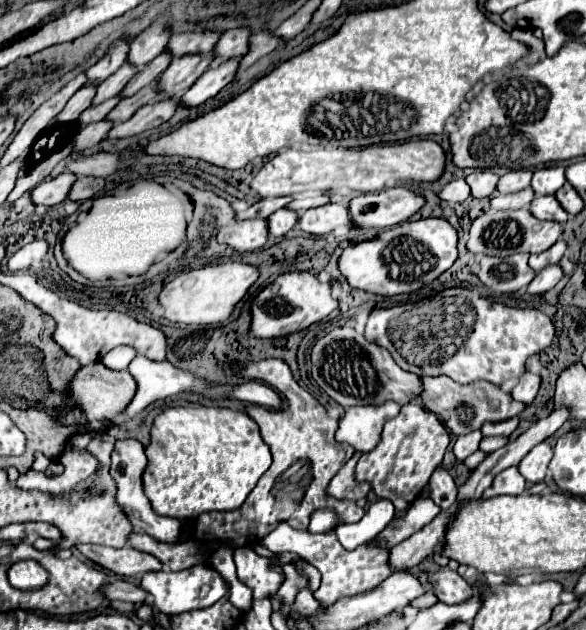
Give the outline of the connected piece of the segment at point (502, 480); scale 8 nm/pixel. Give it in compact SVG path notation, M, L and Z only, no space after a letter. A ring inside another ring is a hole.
M510 467L506 471L496 473L492 485L484 491L486 497L496 497L496 495L520 495L524 493L524 479L516 467Z

